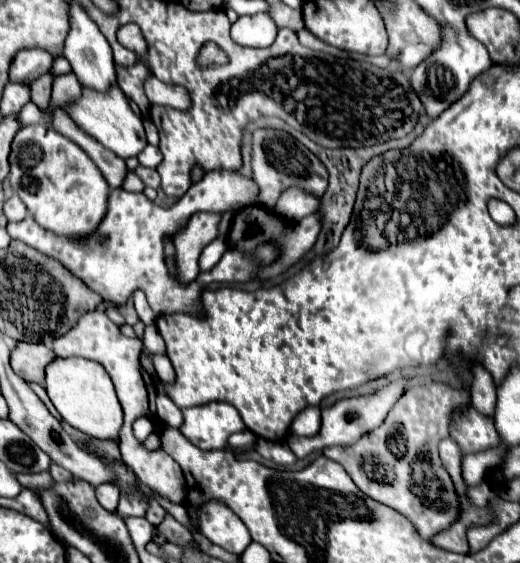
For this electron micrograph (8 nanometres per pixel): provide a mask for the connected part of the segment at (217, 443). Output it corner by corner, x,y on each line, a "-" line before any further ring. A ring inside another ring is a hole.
204,404
200,408
186,408
184,422
178,430
200,450
220,450
226,446
230,434
242,432
242,420
236,408
232,408
230,404

